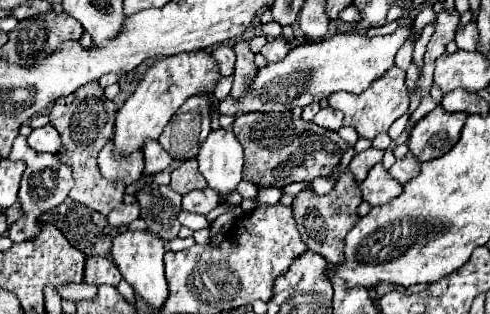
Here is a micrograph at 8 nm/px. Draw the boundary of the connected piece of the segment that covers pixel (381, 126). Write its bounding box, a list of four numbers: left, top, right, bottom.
[327,66,409,140]

